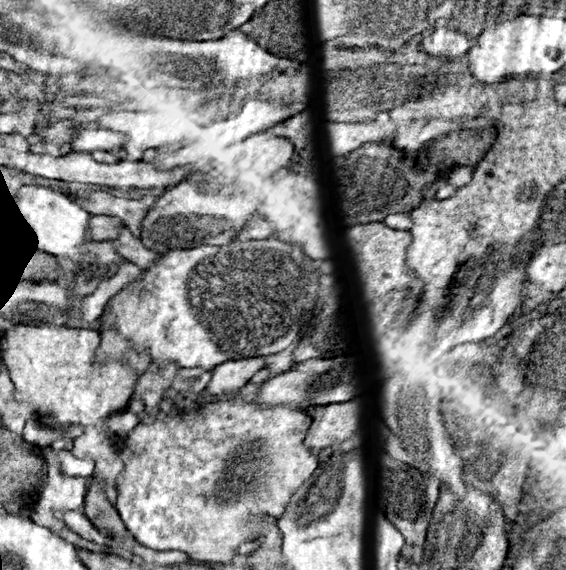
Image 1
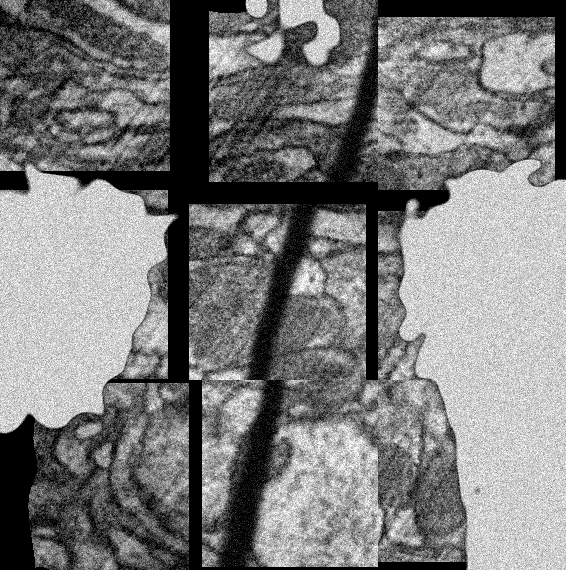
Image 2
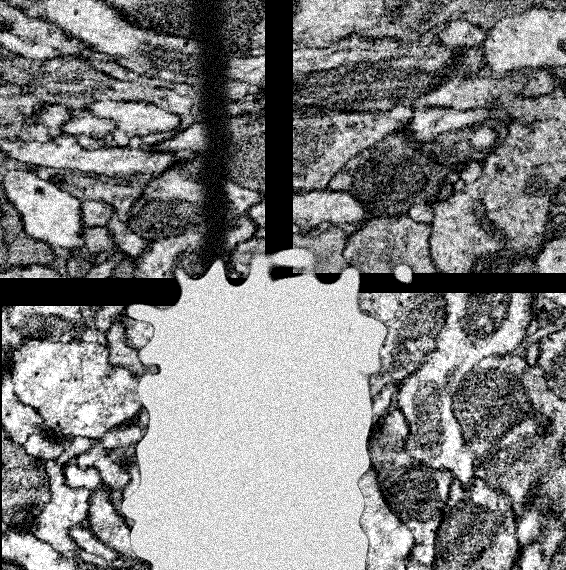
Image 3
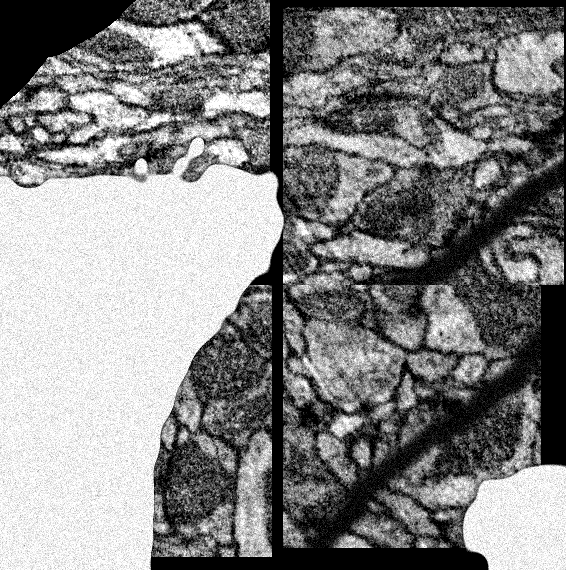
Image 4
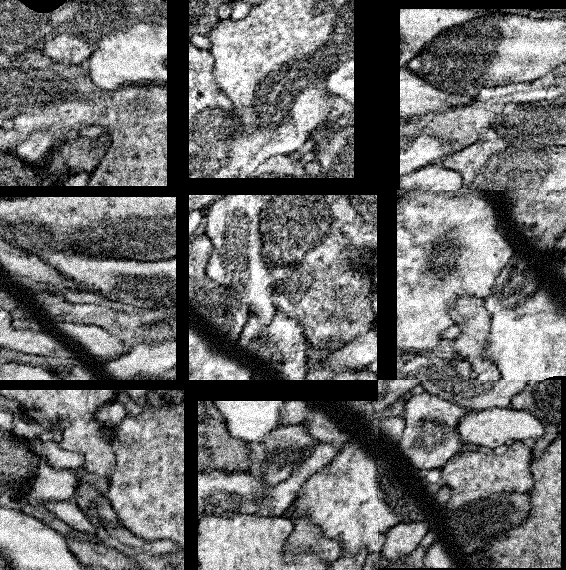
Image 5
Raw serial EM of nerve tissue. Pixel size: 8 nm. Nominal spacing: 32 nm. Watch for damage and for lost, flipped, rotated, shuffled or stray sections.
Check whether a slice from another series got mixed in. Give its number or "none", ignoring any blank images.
none

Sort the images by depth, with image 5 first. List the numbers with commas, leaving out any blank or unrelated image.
5, 1, 3, 4, 2

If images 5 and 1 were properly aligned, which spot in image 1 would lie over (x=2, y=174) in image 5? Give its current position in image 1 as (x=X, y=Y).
(x=377, y=164)

